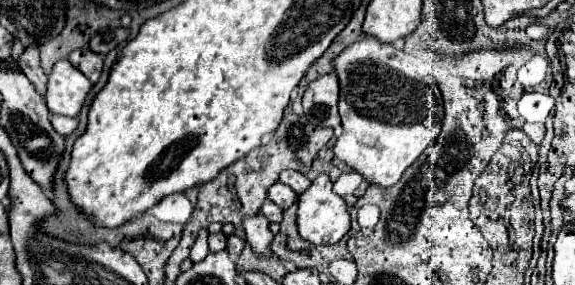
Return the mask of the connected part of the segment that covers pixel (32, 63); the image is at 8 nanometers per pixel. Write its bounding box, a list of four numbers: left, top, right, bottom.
[16,46,46,94]

